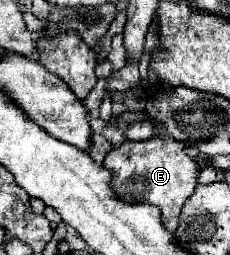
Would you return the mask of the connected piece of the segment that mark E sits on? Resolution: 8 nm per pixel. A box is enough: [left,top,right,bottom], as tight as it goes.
[103,137,199,221]

